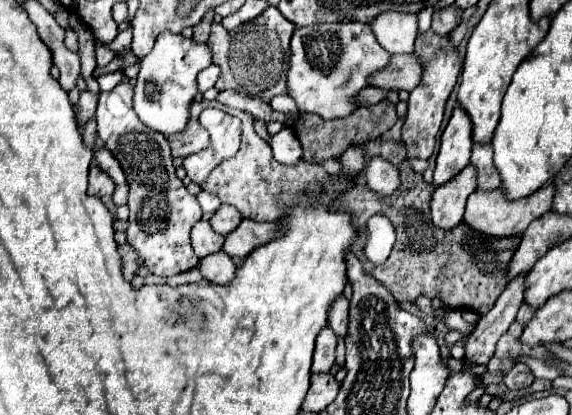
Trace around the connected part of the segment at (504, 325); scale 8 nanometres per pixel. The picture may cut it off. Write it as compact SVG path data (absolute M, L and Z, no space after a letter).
M526 272L518 278L512 278L494 308L482 316L474 328L474 332L466 340L466 362L474 366L486 366L496 350L496 342L514 322L520 304L524 302L524 280Z

